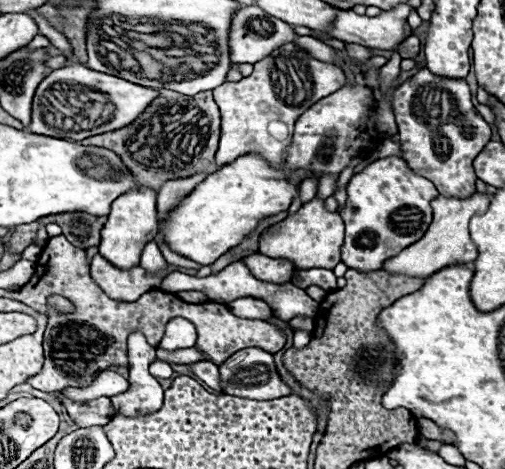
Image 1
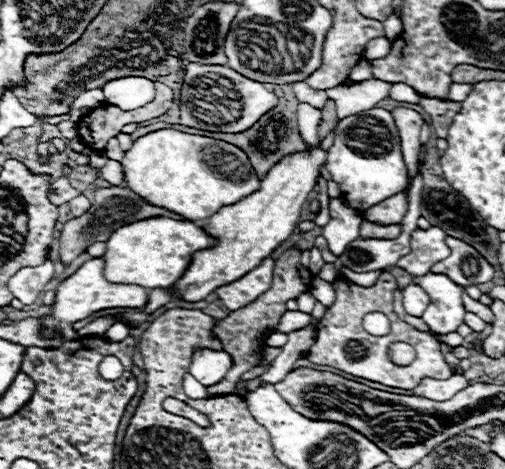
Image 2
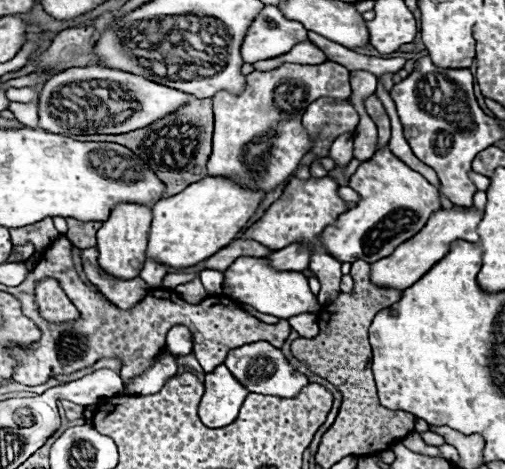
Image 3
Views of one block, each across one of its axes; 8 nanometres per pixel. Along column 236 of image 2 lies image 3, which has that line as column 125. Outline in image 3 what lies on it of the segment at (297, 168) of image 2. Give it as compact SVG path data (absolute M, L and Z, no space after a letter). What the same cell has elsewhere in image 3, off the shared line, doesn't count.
M120 202L112 208L110 218L98 230L98 262L100 266L116 276L116 278L134 278L140 274L144 260L146 260L146 244L150 234L152 222L152 208L148 204L134 204L134 202Z

